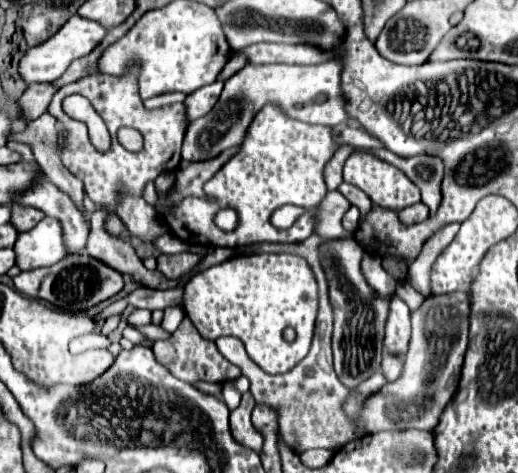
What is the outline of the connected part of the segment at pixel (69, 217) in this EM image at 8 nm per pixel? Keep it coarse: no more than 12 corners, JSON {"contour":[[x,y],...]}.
{"contour":[[42,176],[16,202],[60,220],[66,254],[84,252],[88,226]]}

